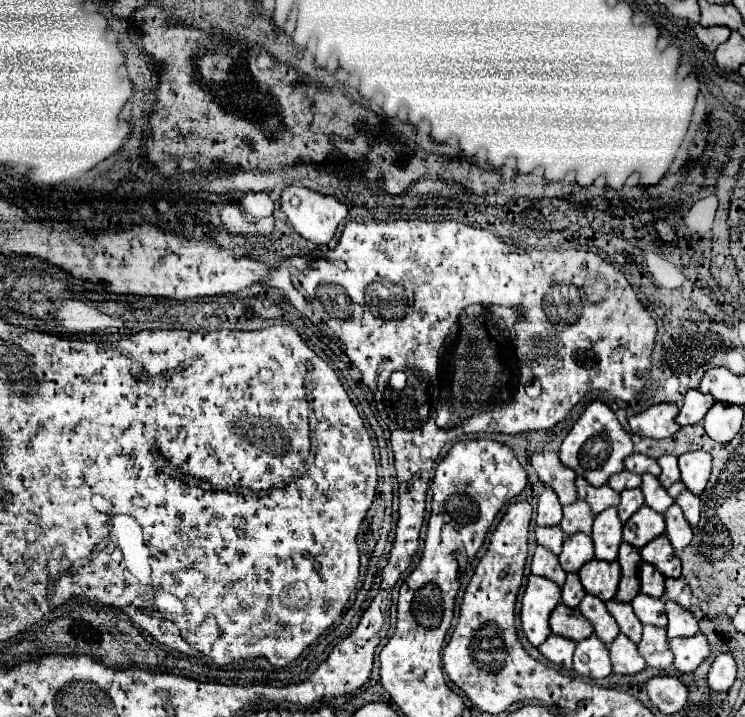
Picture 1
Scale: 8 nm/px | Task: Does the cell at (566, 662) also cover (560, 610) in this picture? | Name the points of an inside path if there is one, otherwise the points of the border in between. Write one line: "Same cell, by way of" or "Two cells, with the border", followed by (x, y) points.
Two cells, with the border (551, 633), (557, 634), (558, 636), (562, 636), (562, 638), (567, 638), (568, 640), (573, 640), (577, 643)

